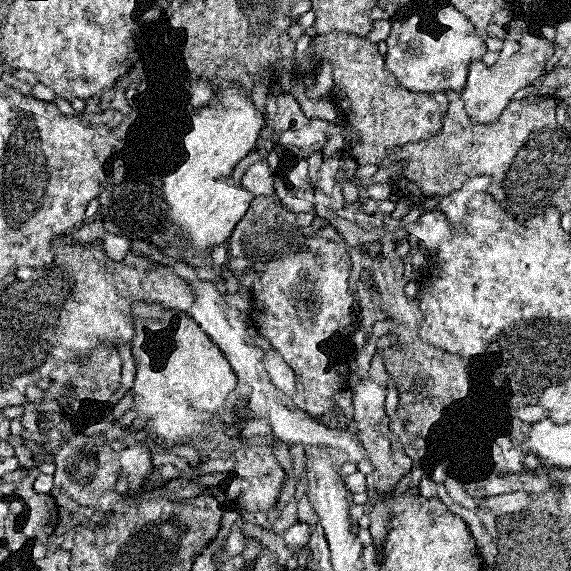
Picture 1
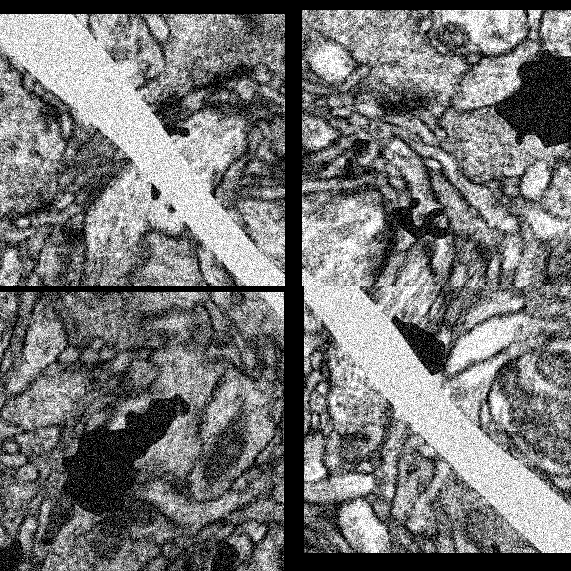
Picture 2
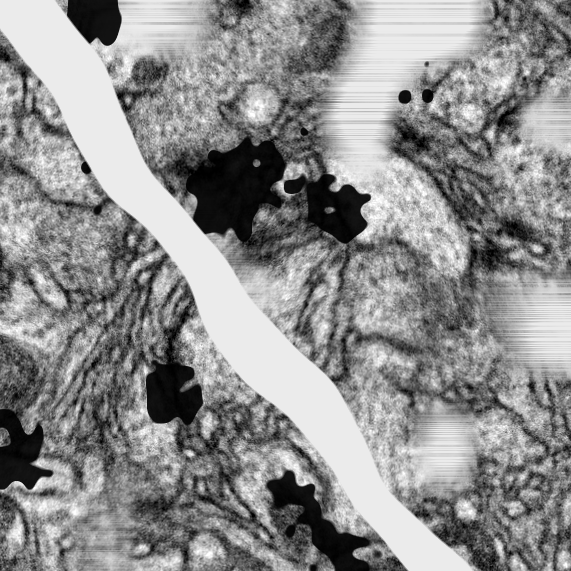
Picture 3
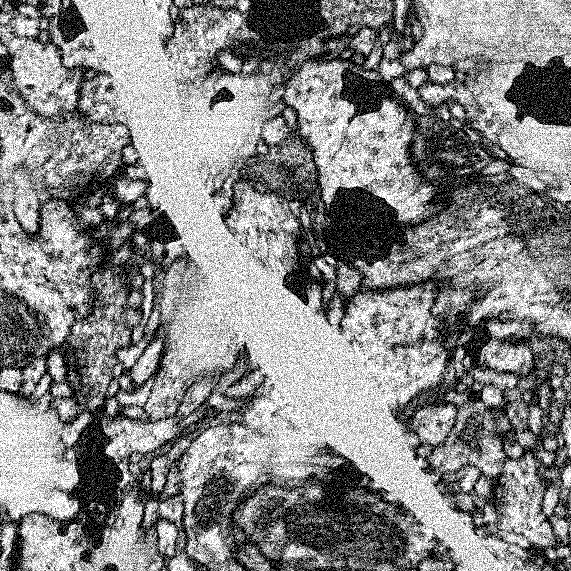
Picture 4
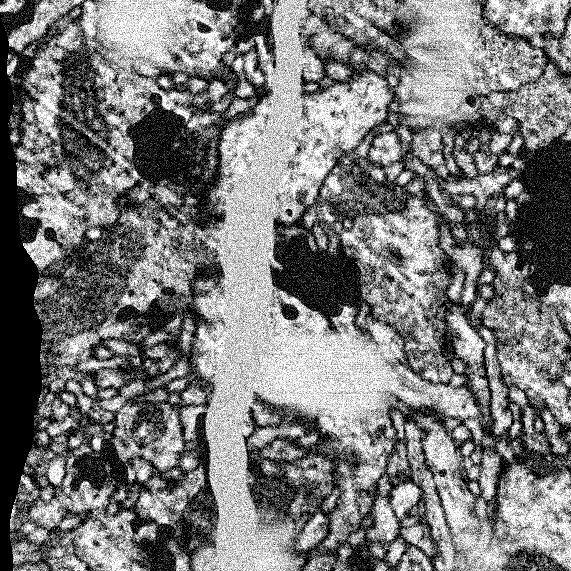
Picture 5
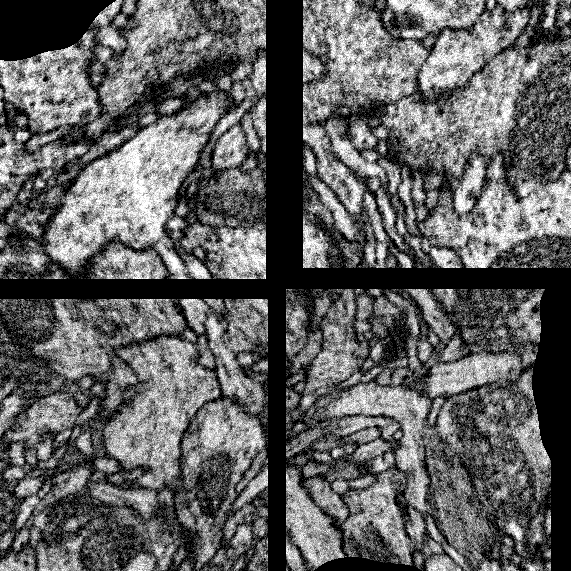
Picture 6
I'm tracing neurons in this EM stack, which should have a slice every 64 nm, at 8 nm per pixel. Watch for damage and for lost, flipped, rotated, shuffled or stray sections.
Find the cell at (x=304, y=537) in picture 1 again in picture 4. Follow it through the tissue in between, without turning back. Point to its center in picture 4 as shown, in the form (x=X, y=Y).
(x=166, y=535)

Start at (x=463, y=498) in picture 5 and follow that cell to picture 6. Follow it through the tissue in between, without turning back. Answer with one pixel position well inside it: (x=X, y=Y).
(x=323, y=496)

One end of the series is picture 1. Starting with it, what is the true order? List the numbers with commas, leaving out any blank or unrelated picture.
1, 5, 4, 6, 3, 2

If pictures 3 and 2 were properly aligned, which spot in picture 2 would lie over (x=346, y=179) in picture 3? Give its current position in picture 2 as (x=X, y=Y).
(x=221, y=147)

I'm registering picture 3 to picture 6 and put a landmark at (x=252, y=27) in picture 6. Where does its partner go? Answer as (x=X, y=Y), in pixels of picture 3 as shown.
(x=266, y=66)

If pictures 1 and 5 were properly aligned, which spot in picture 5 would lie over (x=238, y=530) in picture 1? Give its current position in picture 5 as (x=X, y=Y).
(x=352, y=489)

